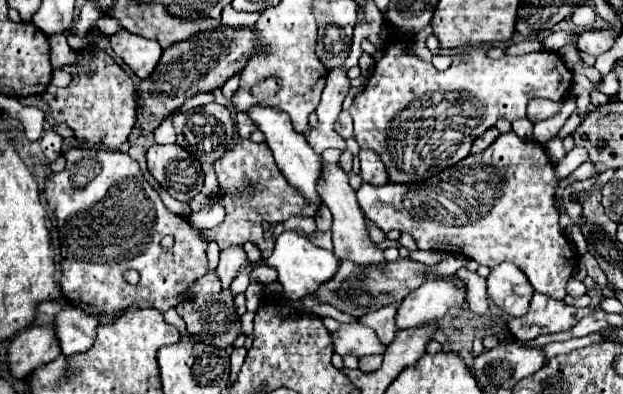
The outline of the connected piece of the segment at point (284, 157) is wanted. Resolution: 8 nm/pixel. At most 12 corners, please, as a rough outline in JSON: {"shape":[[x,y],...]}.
{"shape":[[255,107],[275,163],[311,205],[323,175],[321,157],[283,111]]}

